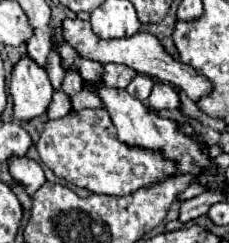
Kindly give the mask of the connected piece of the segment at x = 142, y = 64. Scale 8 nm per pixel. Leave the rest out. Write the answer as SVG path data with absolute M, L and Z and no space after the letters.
M64 20L62 22L62 30L64 30L64 40L82 56L82 58L88 58L88 60L94 60L94 62L100 62L100 64L110 64L110 62L116 62L116 64L126 64L130 66L132 70L136 70L138 74L146 74L146 76L152 76L152 78L158 78L162 82L168 82L172 86L178 86L180 90L184 90L188 94L188 98L192 102L200 102L204 96L210 96L212 94L212 82L198 74L192 66L188 64L182 64L178 60L174 60L170 54L166 54L166 50L162 48L162 44L158 42L156 36L152 34L146 34L146 32L138 32L130 38L120 38L120 40L100 40L92 28L90 28L90 22L84 22L84 20Z

